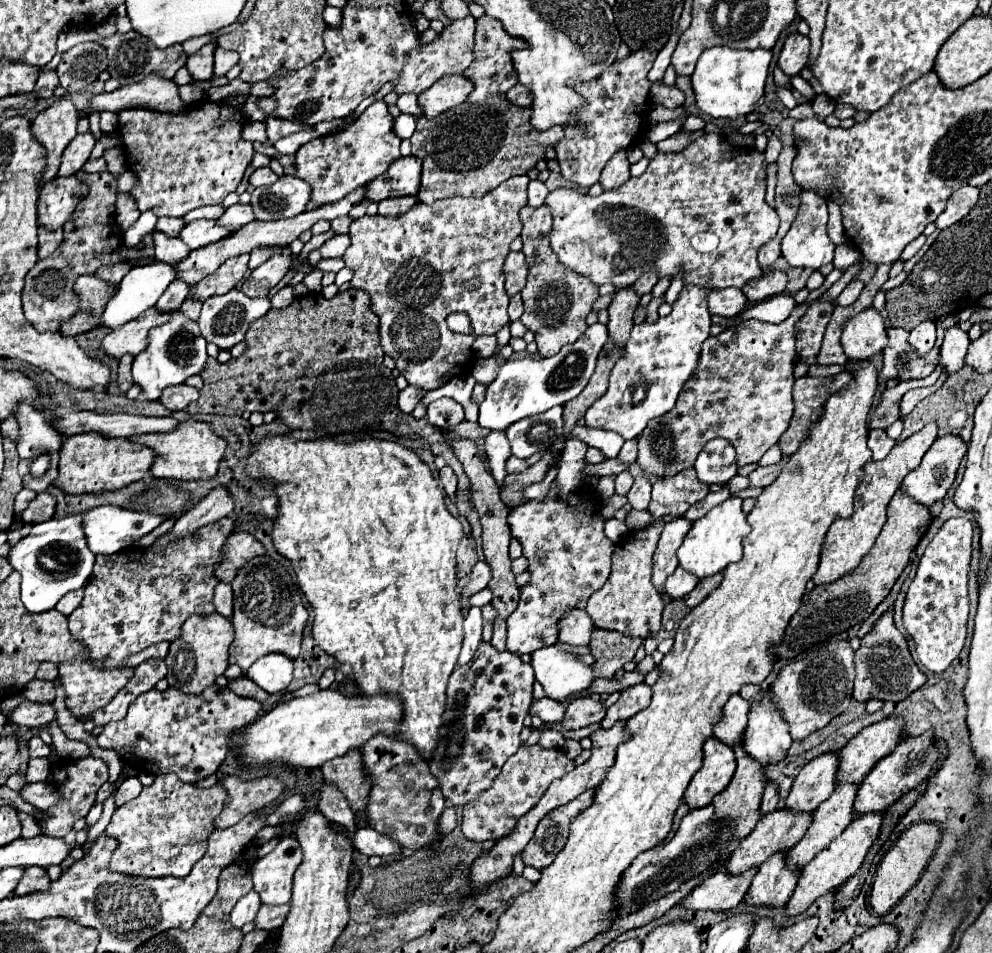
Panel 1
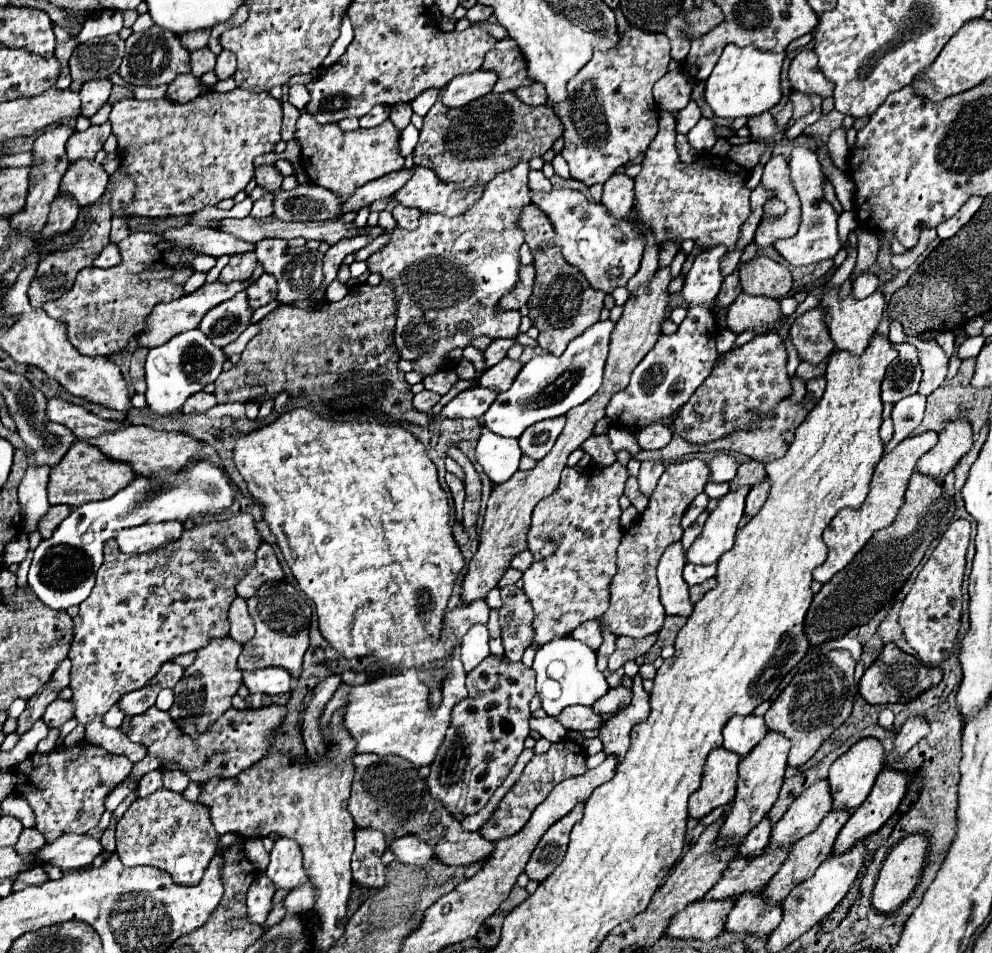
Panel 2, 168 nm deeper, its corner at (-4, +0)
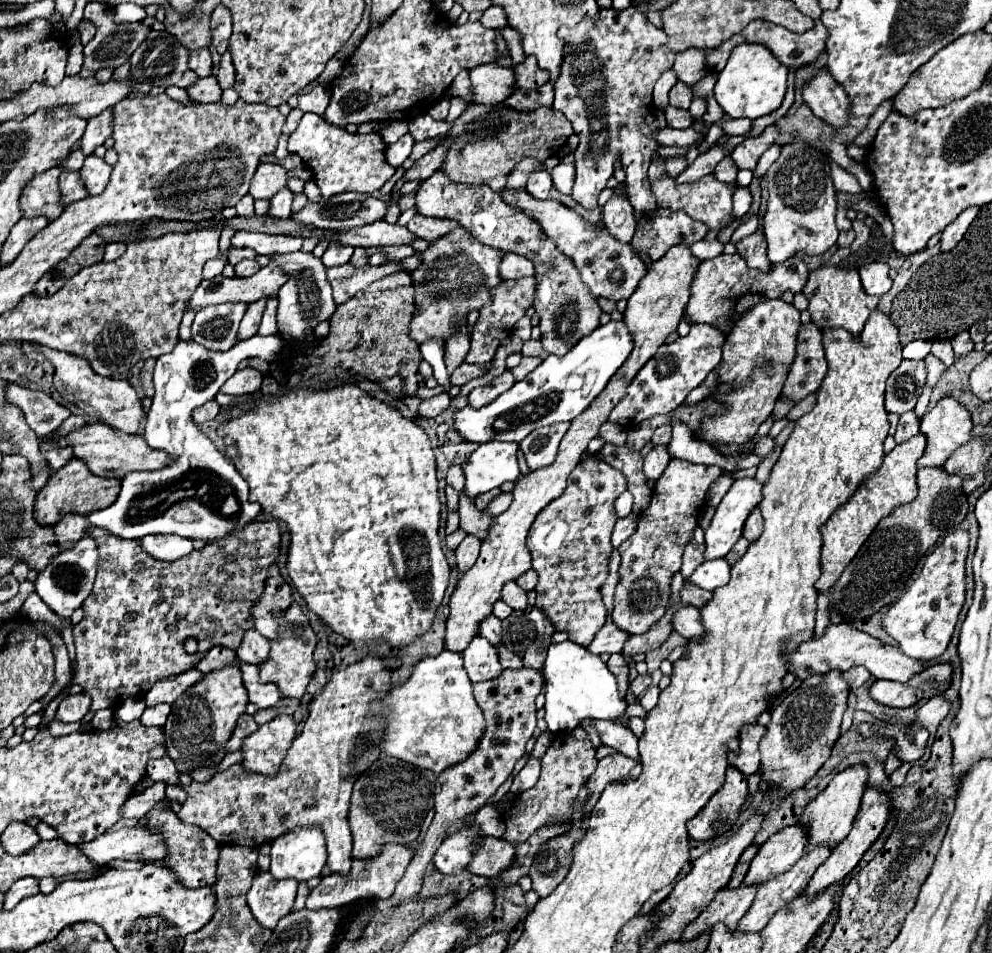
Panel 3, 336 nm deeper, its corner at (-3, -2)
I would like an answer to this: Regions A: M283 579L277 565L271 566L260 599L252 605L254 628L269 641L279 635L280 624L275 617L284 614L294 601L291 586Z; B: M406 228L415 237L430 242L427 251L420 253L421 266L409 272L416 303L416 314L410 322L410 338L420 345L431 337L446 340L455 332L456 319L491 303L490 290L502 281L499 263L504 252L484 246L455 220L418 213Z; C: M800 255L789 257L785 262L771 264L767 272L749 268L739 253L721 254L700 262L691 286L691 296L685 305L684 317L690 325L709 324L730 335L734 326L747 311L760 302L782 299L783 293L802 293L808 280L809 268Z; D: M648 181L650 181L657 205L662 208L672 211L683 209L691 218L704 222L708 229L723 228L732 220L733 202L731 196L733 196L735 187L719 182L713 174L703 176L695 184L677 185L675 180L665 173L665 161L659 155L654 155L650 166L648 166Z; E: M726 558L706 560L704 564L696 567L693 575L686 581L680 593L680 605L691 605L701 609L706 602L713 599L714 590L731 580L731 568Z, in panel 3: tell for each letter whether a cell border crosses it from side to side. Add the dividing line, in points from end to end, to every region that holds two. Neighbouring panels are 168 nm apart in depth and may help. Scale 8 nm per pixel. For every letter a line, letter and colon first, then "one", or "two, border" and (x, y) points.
A: one
B: two, border (460, 227), (434, 239), (430, 243)
C: one
D: one
E: two, border (689, 580), (701, 587), (712, 592)

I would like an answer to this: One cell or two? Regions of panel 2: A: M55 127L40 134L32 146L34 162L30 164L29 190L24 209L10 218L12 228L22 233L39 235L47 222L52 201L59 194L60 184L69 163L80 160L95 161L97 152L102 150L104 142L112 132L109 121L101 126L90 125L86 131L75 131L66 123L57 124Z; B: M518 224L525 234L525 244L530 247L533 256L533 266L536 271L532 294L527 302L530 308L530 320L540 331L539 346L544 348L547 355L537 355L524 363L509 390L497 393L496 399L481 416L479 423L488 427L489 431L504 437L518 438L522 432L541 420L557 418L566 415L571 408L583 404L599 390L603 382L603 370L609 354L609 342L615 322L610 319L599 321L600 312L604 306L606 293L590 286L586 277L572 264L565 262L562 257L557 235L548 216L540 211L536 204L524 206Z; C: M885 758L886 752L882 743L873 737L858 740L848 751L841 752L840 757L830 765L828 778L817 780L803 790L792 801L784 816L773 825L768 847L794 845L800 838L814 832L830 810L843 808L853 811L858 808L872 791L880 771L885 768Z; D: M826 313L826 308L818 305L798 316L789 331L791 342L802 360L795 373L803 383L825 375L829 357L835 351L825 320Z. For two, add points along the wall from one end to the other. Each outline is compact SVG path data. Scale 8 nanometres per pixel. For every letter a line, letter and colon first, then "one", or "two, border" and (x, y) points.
A: two, border (74, 130), (65, 143), (66, 157), (69, 162)
B: two, border (598, 321), (574, 337), (561, 354), (548, 353)
C: two, border (827, 779), (831, 794), (833, 808)
D: two, border (828, 357), (818, 363), (811, 364), (805, 360), (802, 361)

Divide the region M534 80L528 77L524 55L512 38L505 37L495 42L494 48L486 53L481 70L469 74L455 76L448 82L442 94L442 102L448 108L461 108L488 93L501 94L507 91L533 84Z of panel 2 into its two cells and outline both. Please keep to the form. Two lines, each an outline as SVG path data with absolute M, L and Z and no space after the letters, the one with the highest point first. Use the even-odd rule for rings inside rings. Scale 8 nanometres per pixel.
M509 37L495 42L494 48L486 53L481 69L496 74L497 81L491 91L495 94L516 91L534 82L528 77L524 55Z
M476 70L455 76L448 82L442 94L442 102L448 108L461 108L481 96L491 93L497 76L489 70Z

